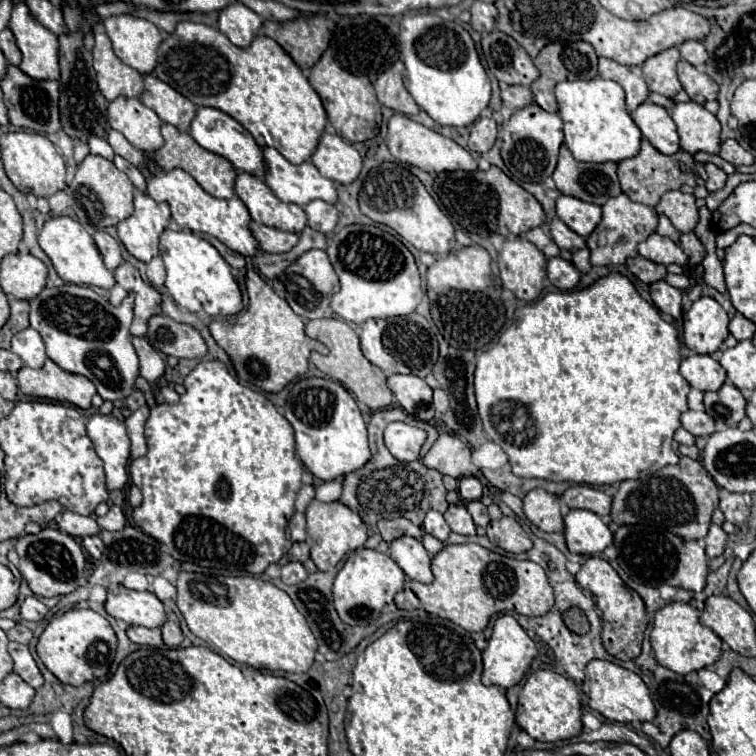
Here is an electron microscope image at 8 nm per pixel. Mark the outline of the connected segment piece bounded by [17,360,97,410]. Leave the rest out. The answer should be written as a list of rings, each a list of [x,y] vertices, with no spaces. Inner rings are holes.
[[[45,360],[43,368],[33,370],[23,366],[17,374],[19,390],[31,398],[49,398],[69,402],[81,410],[91,408],[91,398],[97,394],[93,382],[79,374],[61,370],[53,360]]]

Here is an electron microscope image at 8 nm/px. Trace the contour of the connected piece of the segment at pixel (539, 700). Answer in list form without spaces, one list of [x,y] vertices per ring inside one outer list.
[[[539,670],[531,674],[521,692],[519,692],[519,706],[515,711],[517,724],[535,740],[541,742],[557,742],[569,740],[581,734],[582,706],[581,696],[577,684],[571,678],[565,678],[551,670]]]

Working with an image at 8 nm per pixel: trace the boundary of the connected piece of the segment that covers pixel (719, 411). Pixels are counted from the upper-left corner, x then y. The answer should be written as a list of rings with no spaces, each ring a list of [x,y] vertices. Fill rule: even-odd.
[[[725,382],[717,392],[705,392],[705,412],[723,426],[737,426],[745,418],[747,400],[741,390]]]

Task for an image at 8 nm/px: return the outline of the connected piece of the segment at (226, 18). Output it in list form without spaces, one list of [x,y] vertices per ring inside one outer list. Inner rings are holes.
[[[233,2],[219,12],[219,30],[239,48],[247,48],[261,26],[263,18],[241,2]]]

